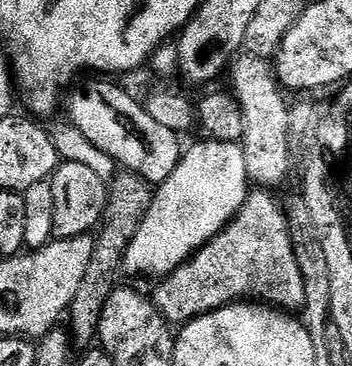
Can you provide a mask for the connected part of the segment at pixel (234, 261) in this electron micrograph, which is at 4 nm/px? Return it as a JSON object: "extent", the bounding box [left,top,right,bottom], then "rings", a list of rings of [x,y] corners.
{"extent":[155,190,304,326],"rings":[[[269,190],[250,191],[244,206],[230,223],[185,264],[160,281],[161,297],[156,297],[155,303],[170,325],[184,326],[196,316],[250,298],[278,310],[303,308],[304,280],[296,261],[289,218],[286,209],[281,209],[273,196]]]}

